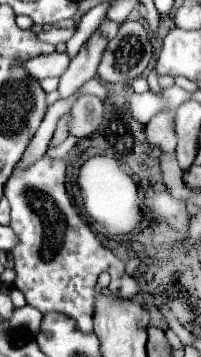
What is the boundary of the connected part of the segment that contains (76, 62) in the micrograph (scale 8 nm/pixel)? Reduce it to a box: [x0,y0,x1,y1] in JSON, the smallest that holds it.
[59,17,119,97]

